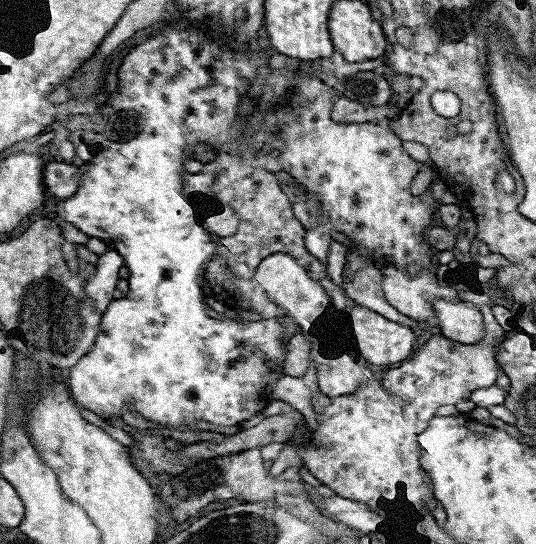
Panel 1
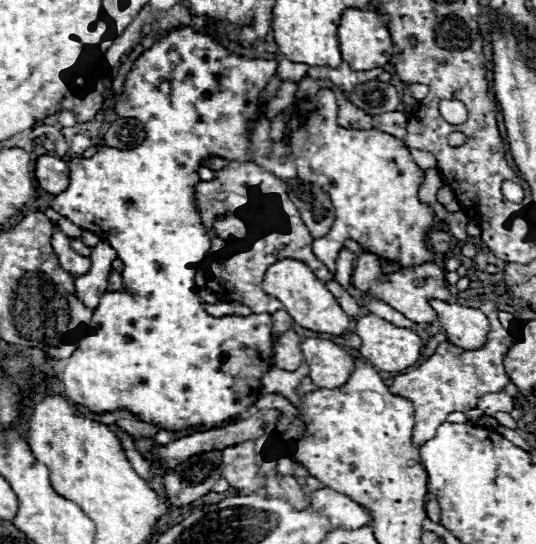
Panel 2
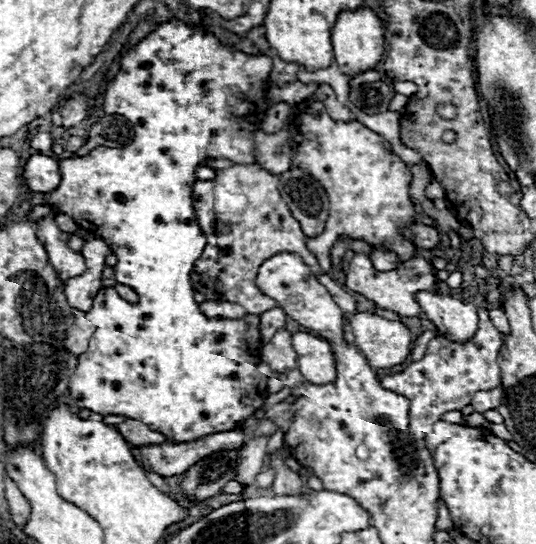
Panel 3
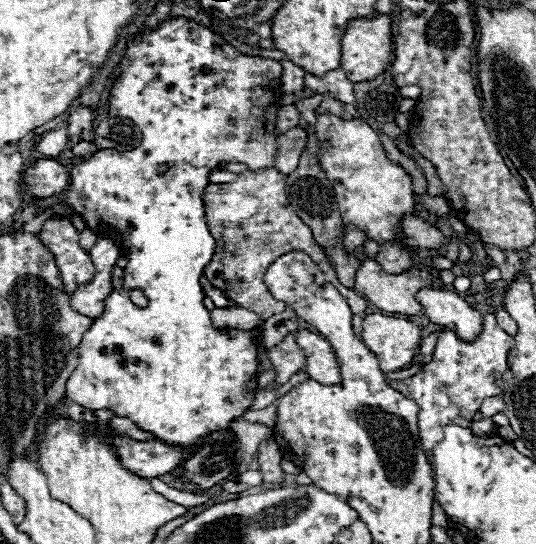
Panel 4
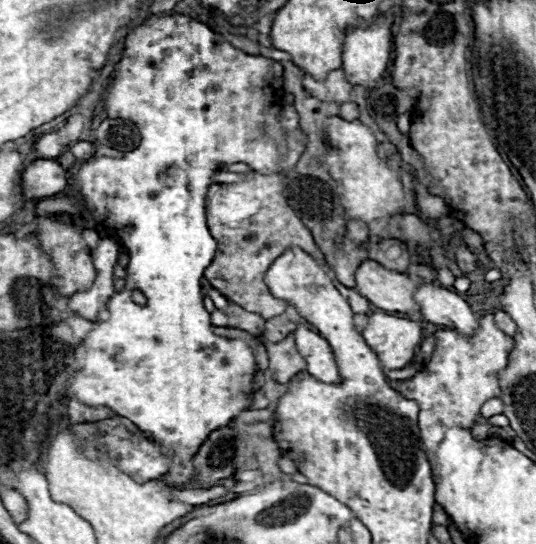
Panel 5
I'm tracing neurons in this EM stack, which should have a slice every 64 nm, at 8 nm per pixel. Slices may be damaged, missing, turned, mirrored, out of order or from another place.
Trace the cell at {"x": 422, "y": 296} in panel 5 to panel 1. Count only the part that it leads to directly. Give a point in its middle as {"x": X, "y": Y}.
{"x": 462, "y": 323}

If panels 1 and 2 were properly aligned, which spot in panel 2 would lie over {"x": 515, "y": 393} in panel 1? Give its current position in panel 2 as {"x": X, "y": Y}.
{"x": 523, "y": 400}

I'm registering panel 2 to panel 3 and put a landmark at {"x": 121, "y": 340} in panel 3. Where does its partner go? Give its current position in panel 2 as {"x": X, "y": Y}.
{"x": 113, "y": 338}

